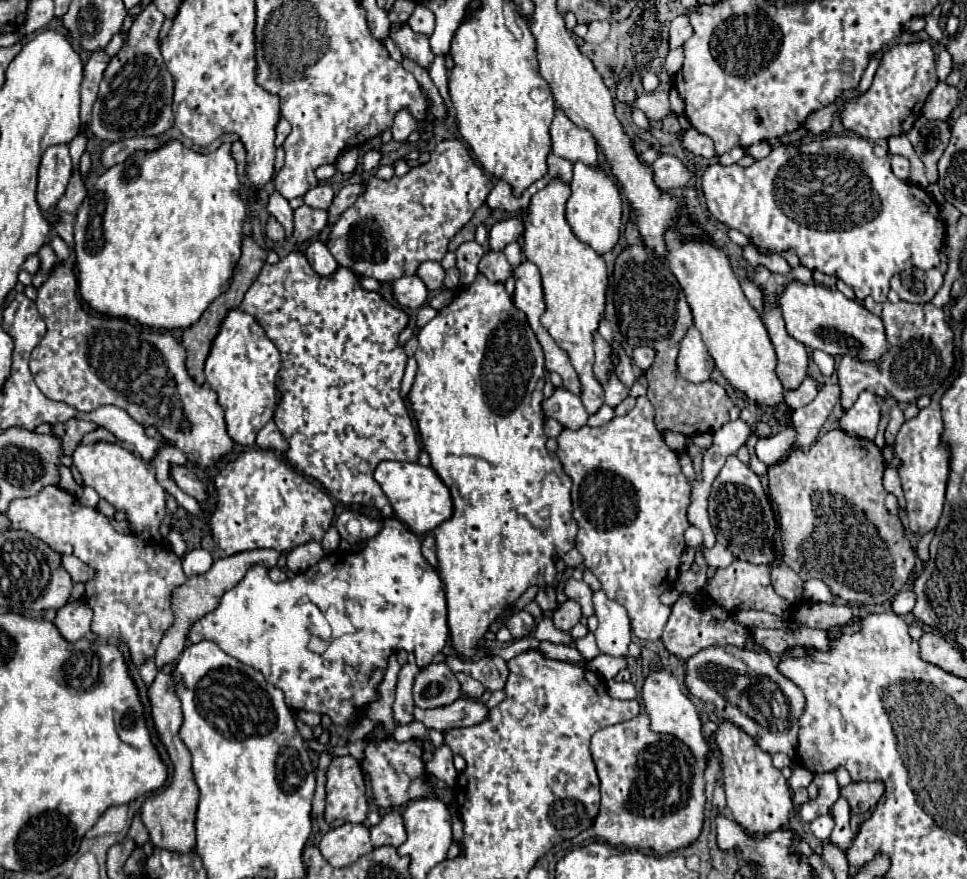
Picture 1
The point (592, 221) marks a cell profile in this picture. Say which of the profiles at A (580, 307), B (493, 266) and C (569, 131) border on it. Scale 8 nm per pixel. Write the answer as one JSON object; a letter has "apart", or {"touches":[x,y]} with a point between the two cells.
{"A":{"touches":[571,227]},"B":"apart","C":{"touches":[587,164]}}

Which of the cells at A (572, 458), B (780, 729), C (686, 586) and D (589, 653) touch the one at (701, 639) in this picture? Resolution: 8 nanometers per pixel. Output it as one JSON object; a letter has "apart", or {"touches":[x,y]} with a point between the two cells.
{"A":{"touches":[666,622]},"B":{"touches":[718,645]},"C":{"touches":[688,593]},"D":"apart"}

